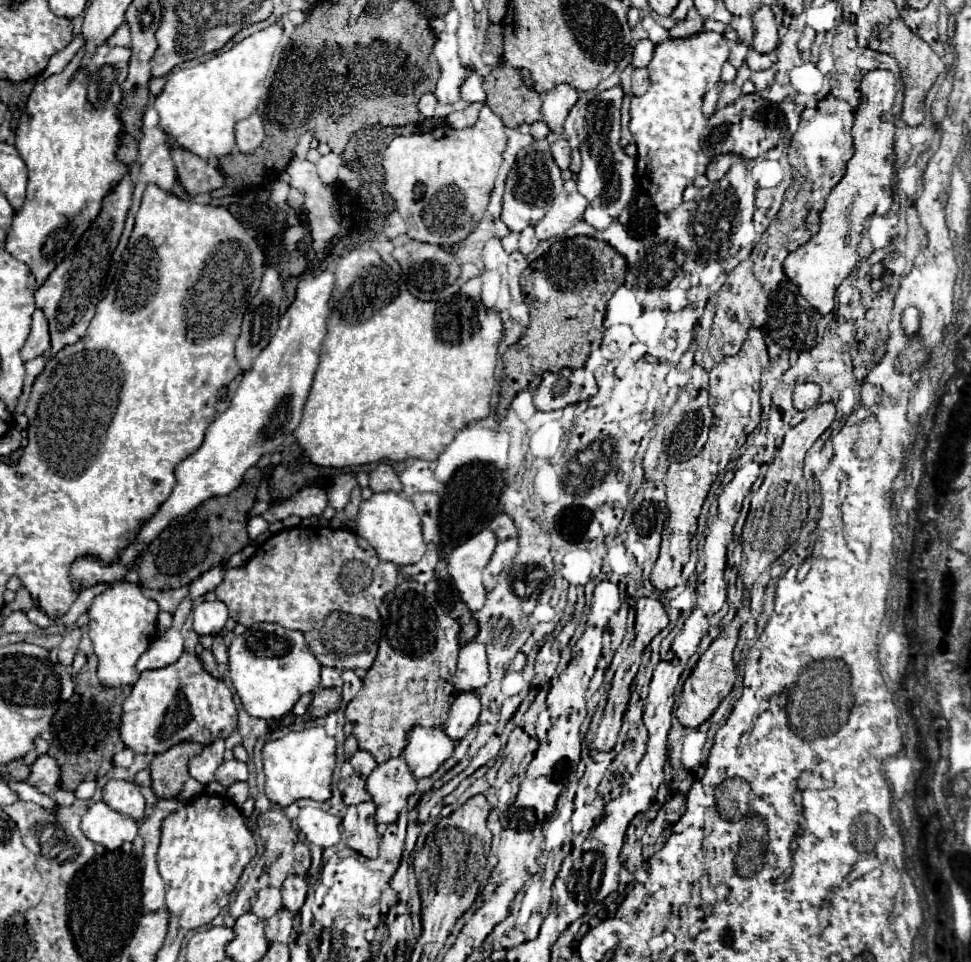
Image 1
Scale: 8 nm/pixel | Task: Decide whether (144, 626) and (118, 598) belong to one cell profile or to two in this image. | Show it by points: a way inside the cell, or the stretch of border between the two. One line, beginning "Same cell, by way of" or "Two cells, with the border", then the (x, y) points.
Same cell, by way of (141, 619), (120, 609)

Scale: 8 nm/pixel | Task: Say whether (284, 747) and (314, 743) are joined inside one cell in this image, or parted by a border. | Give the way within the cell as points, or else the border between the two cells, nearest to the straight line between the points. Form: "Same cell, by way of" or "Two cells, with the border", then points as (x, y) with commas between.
Same cell, by way of (299, 751)

